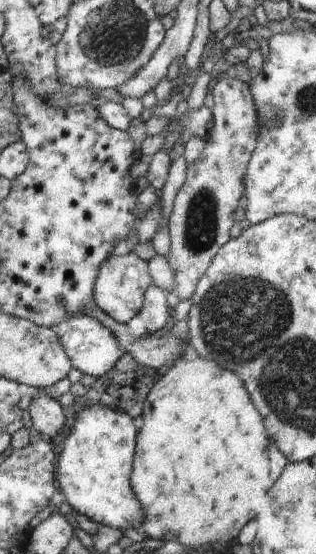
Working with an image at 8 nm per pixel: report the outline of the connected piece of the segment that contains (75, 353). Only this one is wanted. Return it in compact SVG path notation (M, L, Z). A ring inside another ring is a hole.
M93 316L70 317L53 329L59 336L72 367L95 379L104 376L110 369L113 369L117 360L125 353L113 332Z

